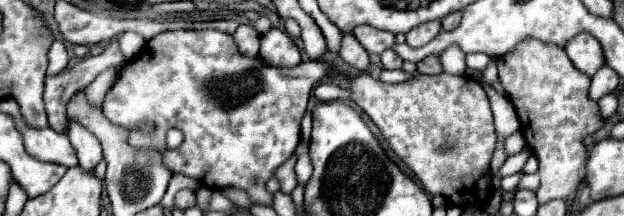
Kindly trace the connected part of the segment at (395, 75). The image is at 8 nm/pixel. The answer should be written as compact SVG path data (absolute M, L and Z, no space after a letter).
M382 70L380 80L382 80L382 82L396 84L396 82L404 82L404 80L412 78L412 76L416 76L416 74L406 74L406 72L402 72L402 70Z

